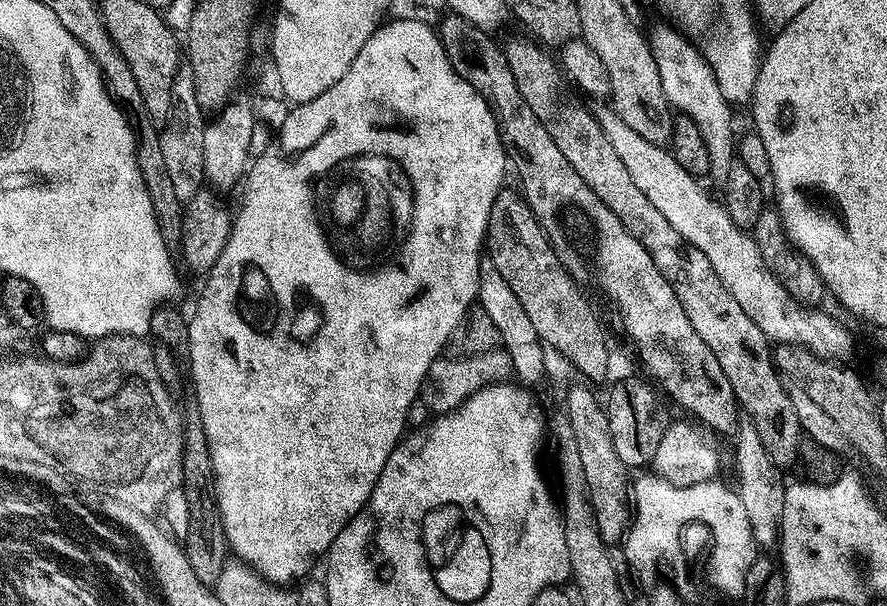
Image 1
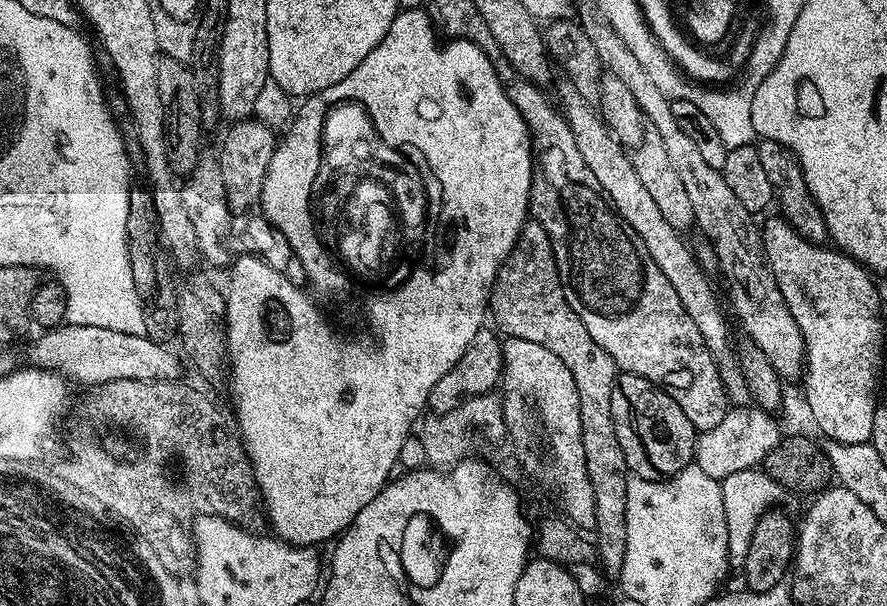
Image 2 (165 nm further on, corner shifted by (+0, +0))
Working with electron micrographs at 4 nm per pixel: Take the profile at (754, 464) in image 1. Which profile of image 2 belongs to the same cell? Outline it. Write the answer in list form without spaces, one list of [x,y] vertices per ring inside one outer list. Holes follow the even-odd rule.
[[[566,78],[561,79],[561,84],[556,88],[556,96],[555,99],[574,134],[578,154],[582,154],[582,162],[586,162],[594,178],[598,178],[602,190],[606,190],[606,194],[612,199],[612,207],[615,208],[617,214],[626,222],[630,222],[630,226],[634,226],[650,258],[654,258],[658,270],[666,274],[670,286],[674,286],[674,294],[678,294],[678,298],[682,301],[686,314],[690,314],[694,326],[698,326],[698,331],[706,342],[706,350],[710,350],[710,358],[714,358],[714,366],[720,375],[729,405],[747,405],[752,400],[752,395],[746,386],[746,378],[742,378],[737,353],[728,345],[728,328],[724,325],[724,316],[720,310],[716,292],[712,289],[707,274],[704,273],[705,265],[700,262],[695,251],[691,252],[688,249],[687,242],[680,237],[683,235],[670,226],[666,218],[662,218],[662,210],[658,210],[654,198],[650,198],[646,186],[642,186],[641,180],[638,179],[638,170],[634,170],[629,149],[618,142],[618,138],[610,131],[603,117],[593,108],[590,101],[582,98],[582,94],[578,94],[574,82]]]

